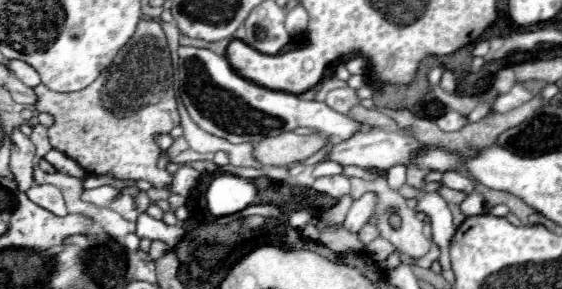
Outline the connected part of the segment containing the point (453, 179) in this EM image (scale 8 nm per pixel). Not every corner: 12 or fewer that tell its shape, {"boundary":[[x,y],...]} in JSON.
{"boundary":[[446,171],[442,183],[464,193],[474,191],[472,179],[458,171]]}

